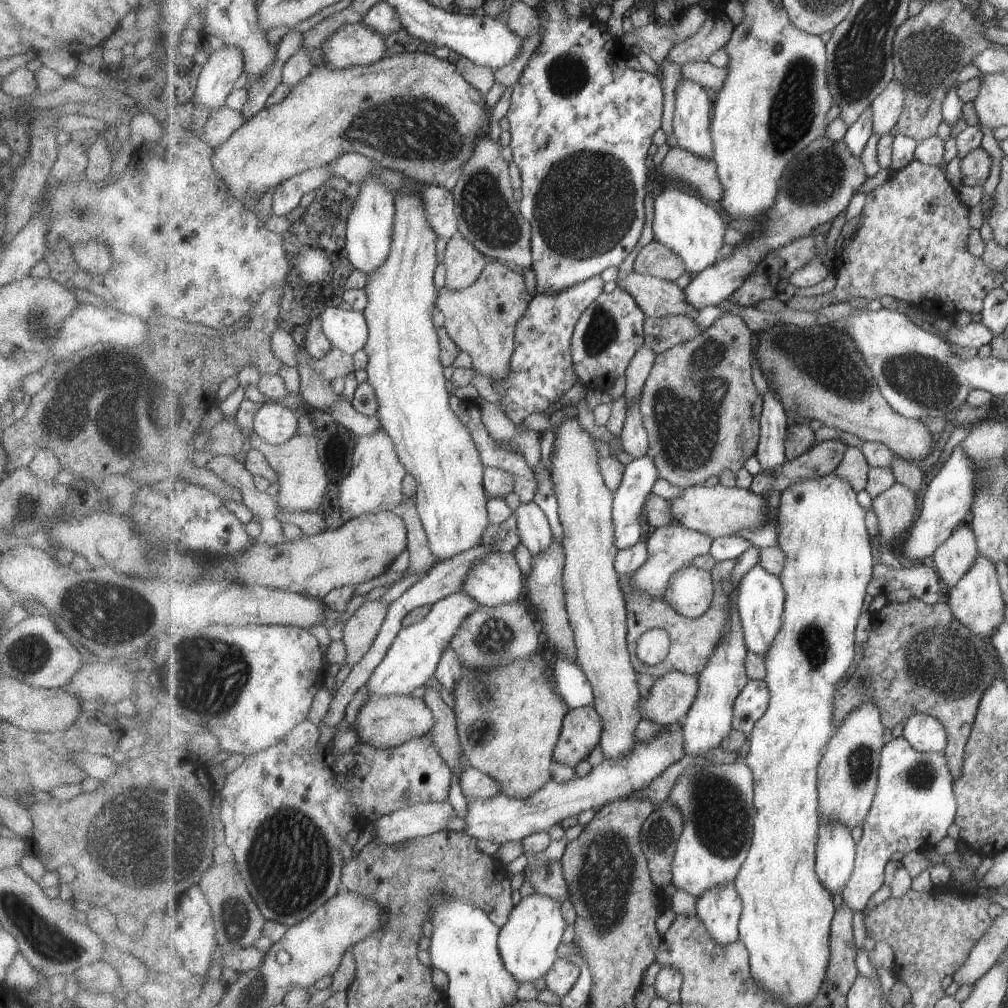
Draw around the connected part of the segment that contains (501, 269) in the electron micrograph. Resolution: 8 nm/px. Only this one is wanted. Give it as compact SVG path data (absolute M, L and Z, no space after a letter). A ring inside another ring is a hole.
M489 260L481 277L465 290L440 290L438 310L445 318L444 328L459 349L469 354L473 369L489 380L507 380L511 356L516 348L516 329L527 313L533 296L525 288L525 278L515 267L502 261Z

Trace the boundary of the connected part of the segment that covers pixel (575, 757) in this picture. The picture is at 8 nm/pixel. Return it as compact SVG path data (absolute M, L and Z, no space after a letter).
M594 706L572 709L564 719L554 761L576 768L600 745L603 730L602 715Z

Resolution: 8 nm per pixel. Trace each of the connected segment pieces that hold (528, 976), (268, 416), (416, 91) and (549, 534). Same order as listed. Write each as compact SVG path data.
M535 892L521 899L511 912L507 925L502 927L499 936L503 963L520 985L533 983L551 972L555 962L560 959L557 948L561 944L565 930L567 930L567 922L563 918L561 904L555 898Z
M269 400L257 412L254 432L271 445L291 441L299 434L299 412Z
M407 52L388 56L370 66L360 65L347 69L333 69L328 65L324 65L315 68L312 74L309 74L300 84L297 84L283 102L275 104L273 107L269 106L252 119L248 119L247 123L243 124L227 142L215 147L213 152L214 168L219 178L223 178L223 181L227 182L231 194L237 200L245 200L245 196L255 196L255 194L261 197L262 194L276 189L283 182L287 182L287 180L295 177L296 174L328 166L348 153L358 153L367 156L367 158L379 162L385 168L405 174L410 180L412 179L419 184L446 187L447 190L453 191L458 186L459 180L463 175L465 164L473 158L473 152L475 152L479 136L481 134L485 134L485 136L489 134L490 117L491 109L487 105L483 92L477 90L475 86L471 86L459 74L456 64L452 64L448 60L439 60L434 55Z
M534 501L521 503L515 511L519 520L521 543L527 546L533 555L551 548L555 538L545 512Z

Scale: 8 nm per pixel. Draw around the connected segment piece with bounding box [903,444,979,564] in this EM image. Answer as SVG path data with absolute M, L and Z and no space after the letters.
M959 444L951 454L951 457L945 460L939 473L931 480L928 487L926 487L926 492L923 498L923 507L921 509L921 514L915 522L915 526L909 536L905 538L903 543L904 553L906 557L916 564L918 561L925 560L929 556L933 557L933 554L942 546L957 530L961 527L961 522L966 521L966 516L973 512L973 500L975 500L975 486L977 486L977 480L975 480L975 474L979 474L975 470L975 464L971 460L971 456L967 456L965 452L965 446Z

